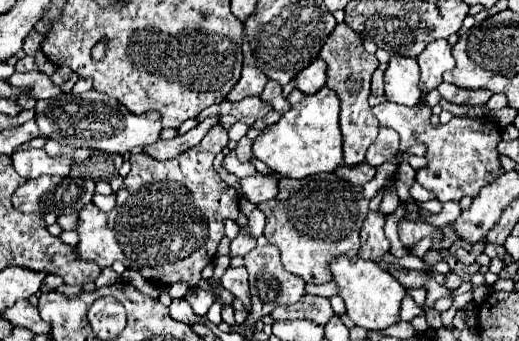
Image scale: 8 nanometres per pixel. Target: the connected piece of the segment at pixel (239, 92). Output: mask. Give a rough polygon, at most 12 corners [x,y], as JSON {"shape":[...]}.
{"shape":[[247,37],[239,83],[227,95],[229,101],[261,95],[269,79],[257,69]]}

